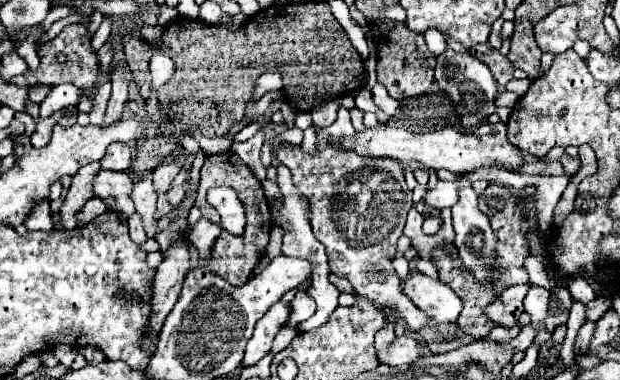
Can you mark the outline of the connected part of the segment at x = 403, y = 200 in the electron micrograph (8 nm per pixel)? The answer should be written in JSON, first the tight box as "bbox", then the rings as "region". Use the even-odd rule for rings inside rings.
{"bbox":[276,137,432,333],"region":[[[318,137],[318,155],[306,155],[300,147],[284,147],[280,145],[276,159],[286,165],[292,173],[292,183],[298,191],[310,201],[310,225],[316,239],[326,247],[330,271],[338,277],[344,277],[352,283],[356,295],[372,301],[374,305],[392,311],[398,319],[404,321],[408,331],[420,333],[420,329],[432,323],[432,317],[418,309],[402,291],[402,281],[396,277],[394,267],[390,265],[396,253],[396,241],[402,237],[402,229],[406,223],[406,215],[412,207],[412,191],[404,181],[404,167],[396,165],[396,161],[380,161],[370,157],[360,157],[348,151],[336,151],[328,141]]]}

